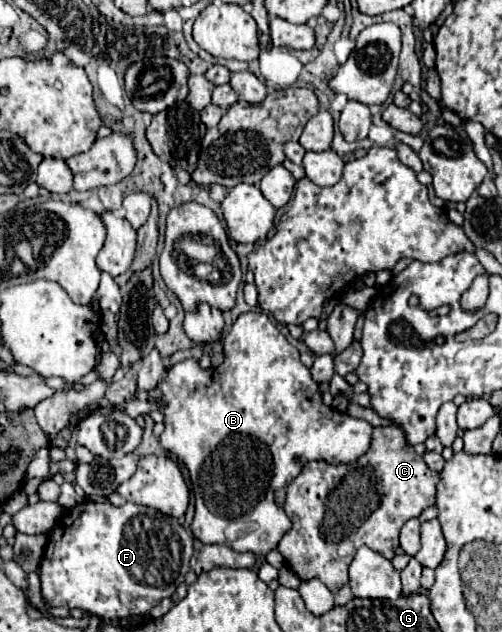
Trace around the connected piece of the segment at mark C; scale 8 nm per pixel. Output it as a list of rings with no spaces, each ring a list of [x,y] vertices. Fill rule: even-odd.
[[[395,424],[373,428],[371,448],[359,460],[339,466],[331,466],[323,460],[307,462],[301,474],[287,486],[285,512],[291,518],[293,528],[281,538],[277,550],[285,558],[287,568],[293,574],[297,574],[301,580],[319,578],[331,592],[339,592],[339,588],[347,584],[347,568],[359,546],[369,546],[387,560],[395,556],[395,550],[399,548],[401,526],[409,518],[419,518],[425,508],[435,504],[437,482],[439,482],[439,474],[429,470],[425,460],[411,446],[405,444],[403,432]],[[349,542],[351,542],[351,552],[341,554],[339,548],[345,544],[349,546]]]

